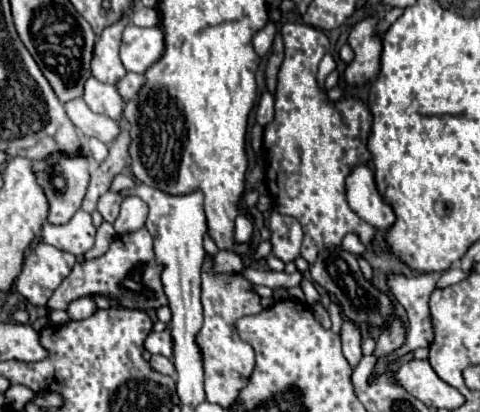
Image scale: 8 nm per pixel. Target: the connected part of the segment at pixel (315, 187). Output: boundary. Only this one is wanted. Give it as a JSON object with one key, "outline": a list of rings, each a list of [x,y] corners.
{"outline":[[[286,23],[282,27],[282,37],[286,47],[286,57],[278,73],[276,115],[274,115],[274,121],[264,131],[264,147],[268,157],[266,187],[272,197],[274,209],[282,215],[290,215],[300,221],[304,231],[302,257],[312,265],[320,251],[326,248],[339,248],[346,233],[356,233],[364,245],[372,241],[374,229],[348,207],[348,201],[344,195],[344,179],[350,173],[350,169],[358,163],[370,161],[370,151],[366,147],[366,141],[368,141],[372,117],[368,107],[362,101],[354,97],[346,97],[330,103],[326,93],[318,89],[316,69],[320,59],[326,55],[330,47],[328,37],[320,29],[304,23]]]}

